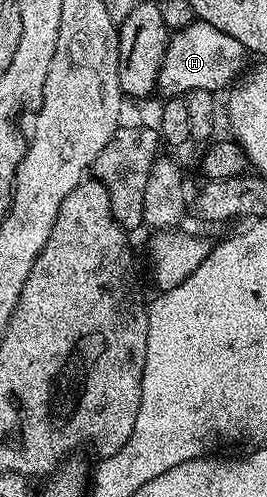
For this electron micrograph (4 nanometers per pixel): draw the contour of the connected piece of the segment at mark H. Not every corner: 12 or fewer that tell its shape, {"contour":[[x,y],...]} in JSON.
{"contour":[[201,21],[175,30],[157,90],[221,92],[248,52]]}

